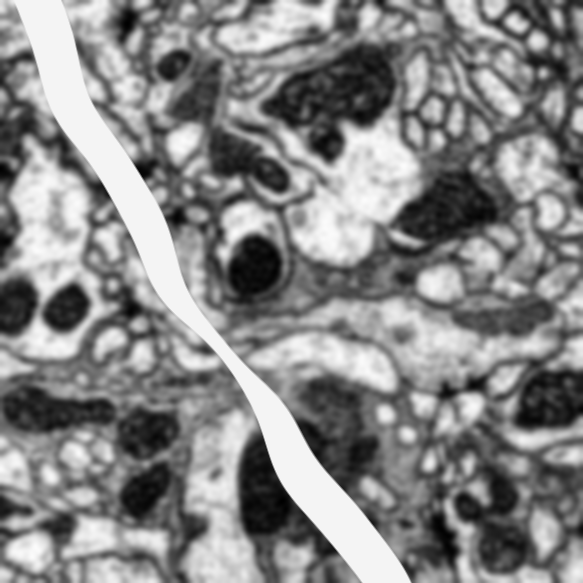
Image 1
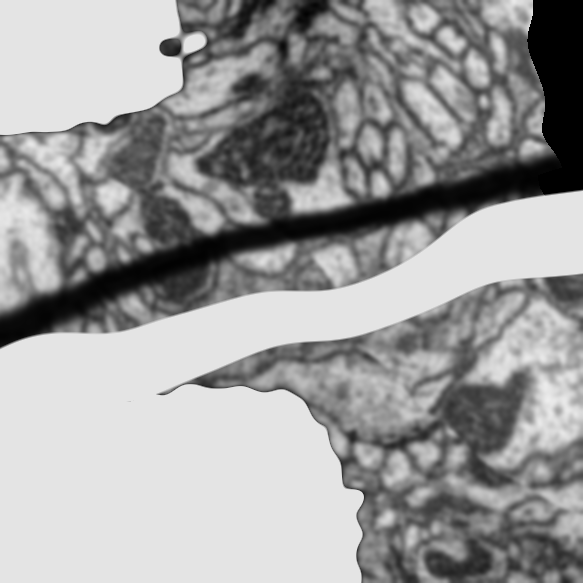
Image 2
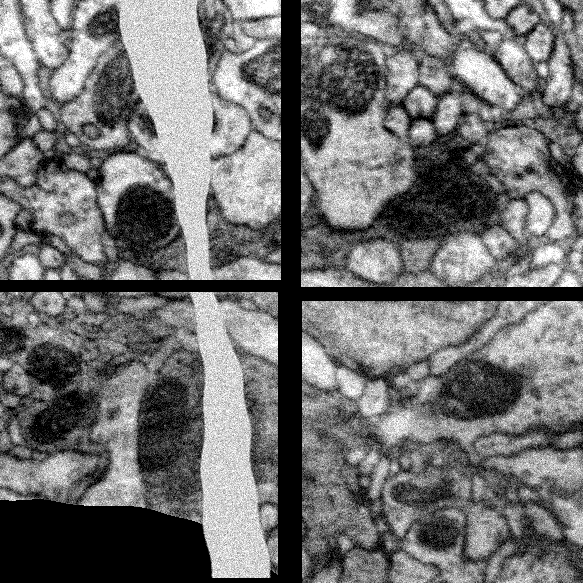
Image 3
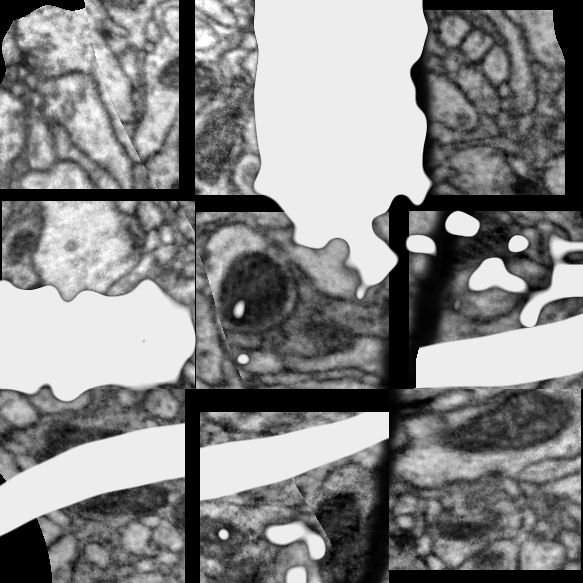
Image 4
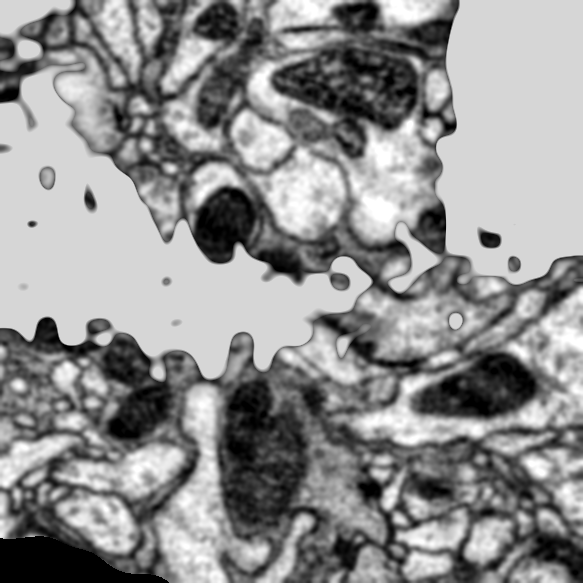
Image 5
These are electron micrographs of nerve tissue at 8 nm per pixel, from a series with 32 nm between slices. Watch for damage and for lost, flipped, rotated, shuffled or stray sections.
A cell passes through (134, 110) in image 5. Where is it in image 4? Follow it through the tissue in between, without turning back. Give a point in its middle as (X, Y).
(76, 102)

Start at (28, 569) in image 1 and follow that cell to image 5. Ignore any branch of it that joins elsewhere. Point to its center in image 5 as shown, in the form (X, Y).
(7, 471)

